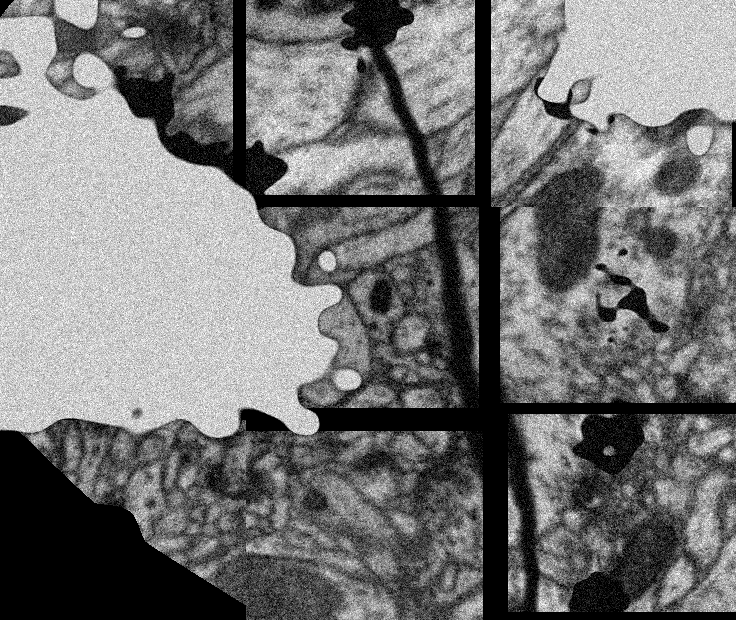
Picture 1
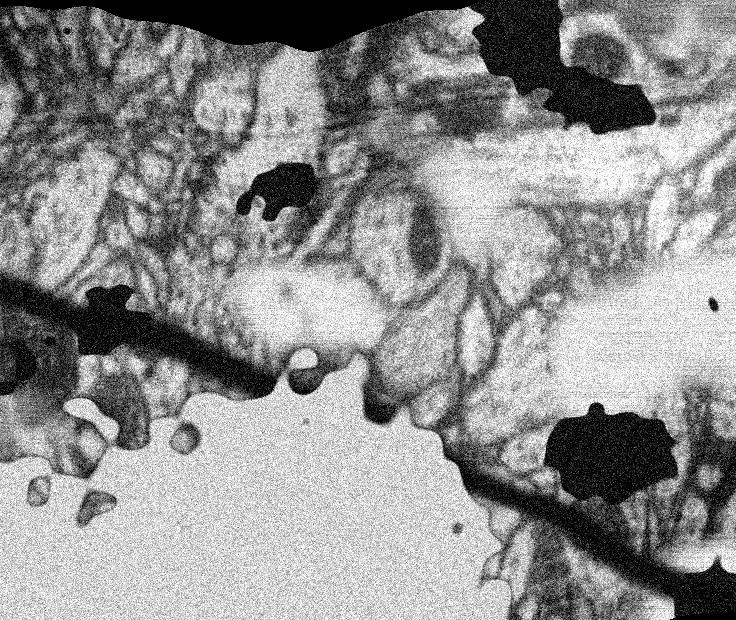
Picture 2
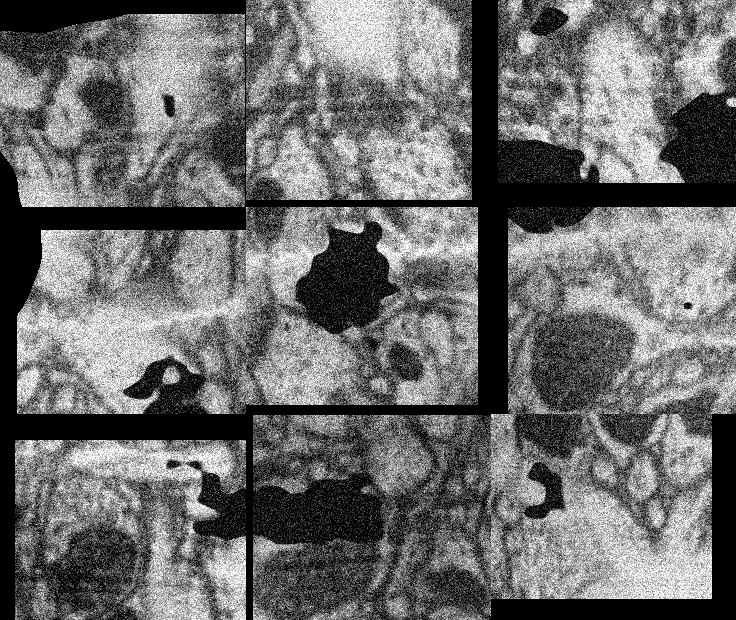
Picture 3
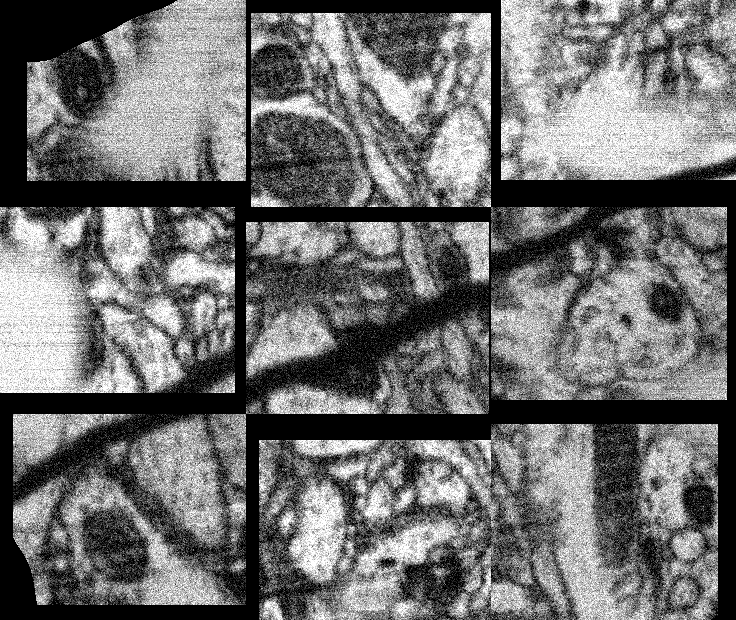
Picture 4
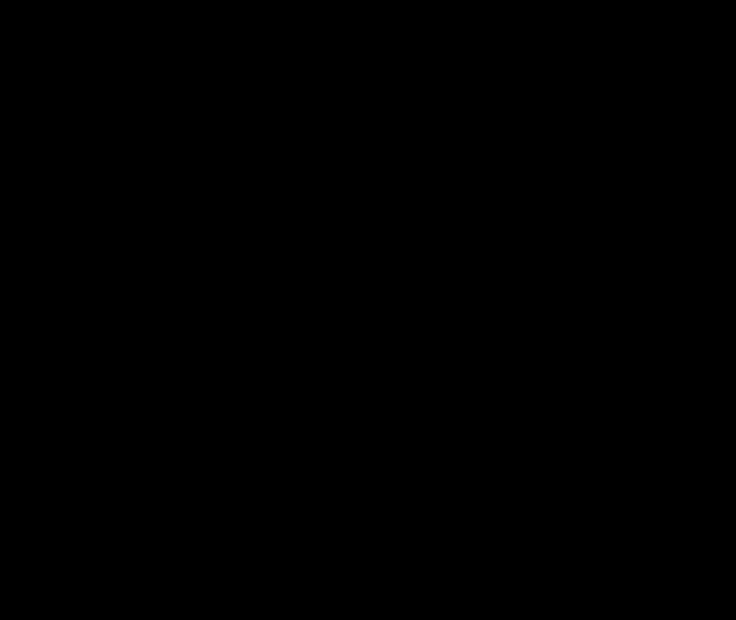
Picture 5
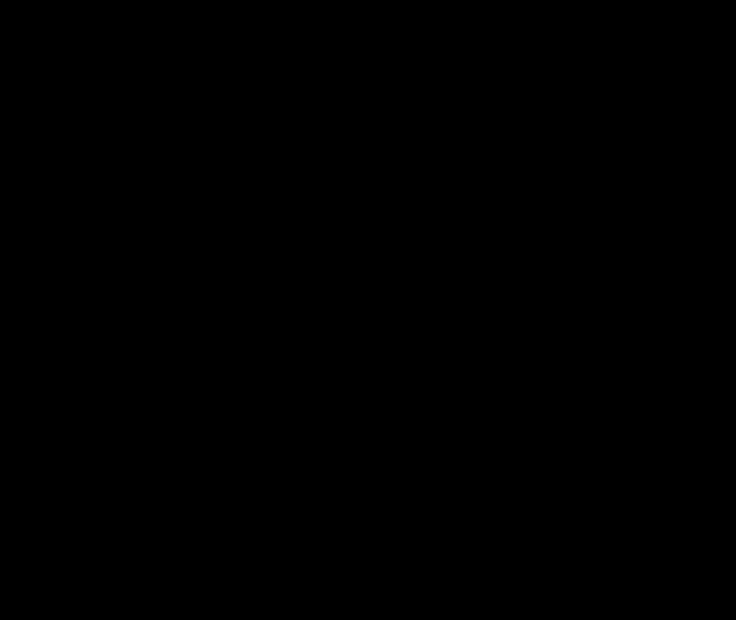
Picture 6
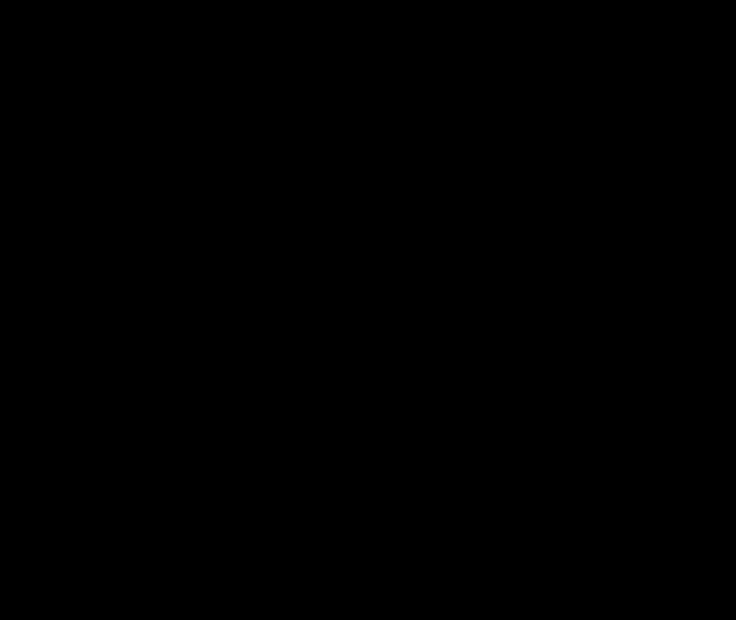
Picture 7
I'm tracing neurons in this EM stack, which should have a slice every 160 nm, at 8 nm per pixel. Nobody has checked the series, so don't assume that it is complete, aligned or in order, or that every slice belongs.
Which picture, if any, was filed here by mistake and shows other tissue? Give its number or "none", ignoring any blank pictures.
1

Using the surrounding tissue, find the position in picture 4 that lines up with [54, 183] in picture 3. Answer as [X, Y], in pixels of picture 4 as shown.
[53, 549]

